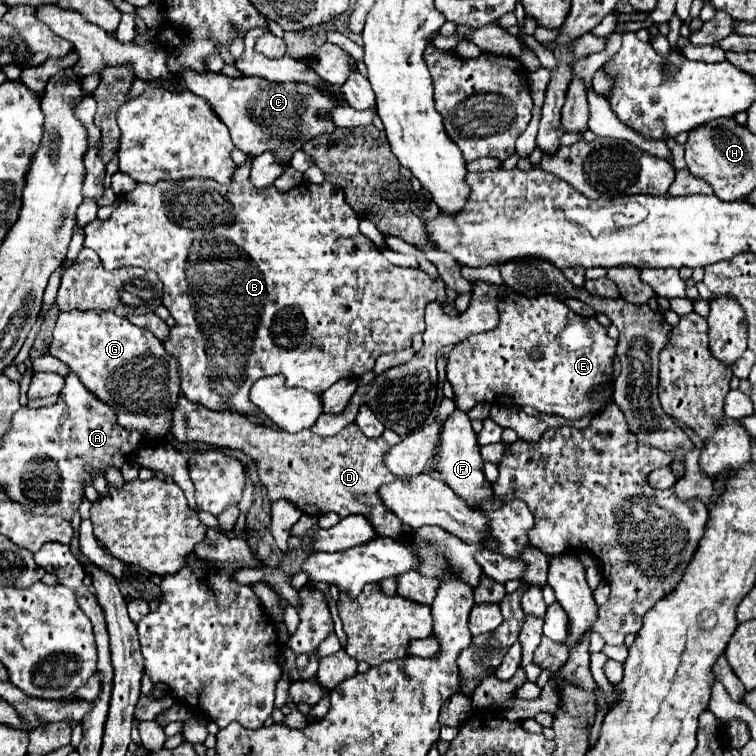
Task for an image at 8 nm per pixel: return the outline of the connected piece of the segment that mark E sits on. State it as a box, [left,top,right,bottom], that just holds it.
[447,290,617,420]

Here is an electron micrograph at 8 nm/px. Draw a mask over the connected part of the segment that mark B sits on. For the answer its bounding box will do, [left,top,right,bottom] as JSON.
[85,160,447,418]

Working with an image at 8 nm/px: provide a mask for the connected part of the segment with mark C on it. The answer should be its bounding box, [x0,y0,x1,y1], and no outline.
[181,72,339,166]

